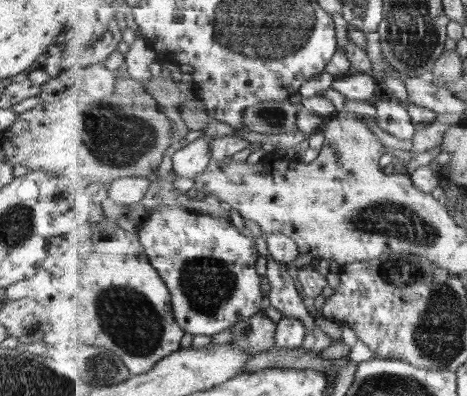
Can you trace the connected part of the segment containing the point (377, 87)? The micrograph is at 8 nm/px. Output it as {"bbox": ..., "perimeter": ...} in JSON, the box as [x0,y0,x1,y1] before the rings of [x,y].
{"bbox":[332,73,382,101],"perimeter":[[[358,73],[356,75],[336,77],[332,88],[352,100],[372,101],[376,99],[382,87],[378,79],[372,74]]]}

